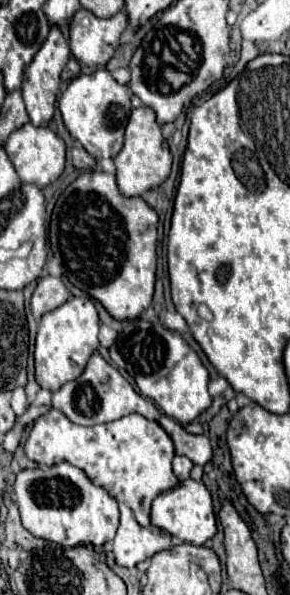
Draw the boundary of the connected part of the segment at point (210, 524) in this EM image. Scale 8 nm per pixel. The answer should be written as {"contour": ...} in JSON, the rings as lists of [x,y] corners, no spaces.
{"contour":[[[189,478],[189,480],[179,482],[175,488],[161,492],[153,500],[153,506],[151,506],[151,524],[169,532],[169,534],[173,534],[173,536],[177,536],[183,542],[203,546],[217,532],[213,500],[211,500],[211,494],[207,492],[205,484]]]}

